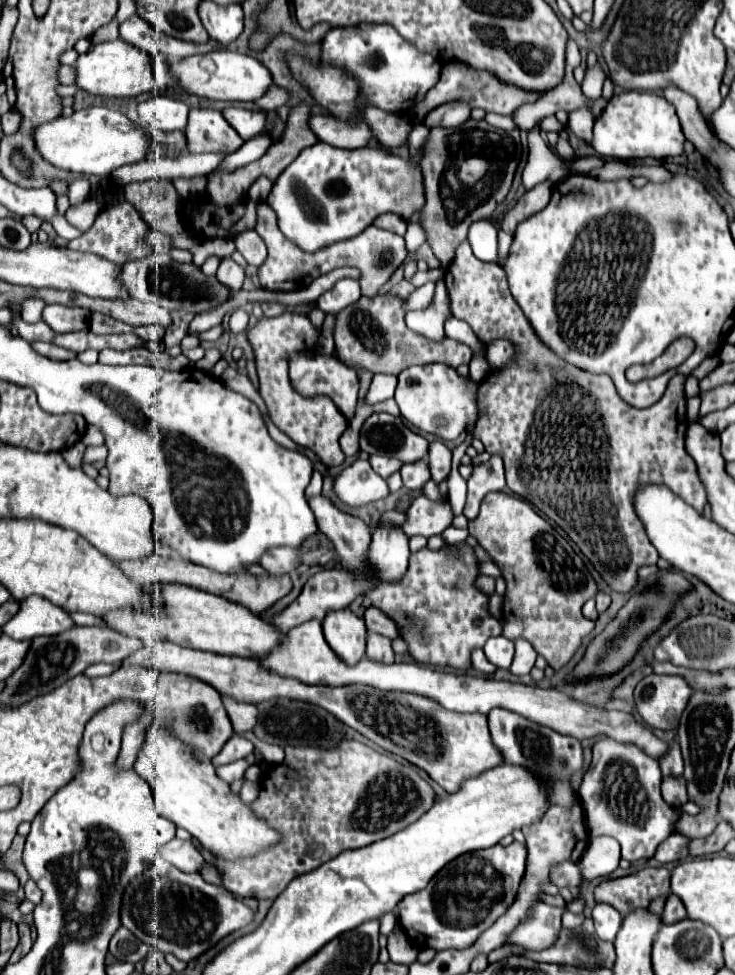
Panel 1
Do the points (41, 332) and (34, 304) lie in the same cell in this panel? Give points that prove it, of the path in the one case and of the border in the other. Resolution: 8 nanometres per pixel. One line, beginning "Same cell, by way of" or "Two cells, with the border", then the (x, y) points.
Two cells, with the border (20, 318), (23, 319), (23, 321), (26, 321), (30, 324), (35, 324), (42, 321)

